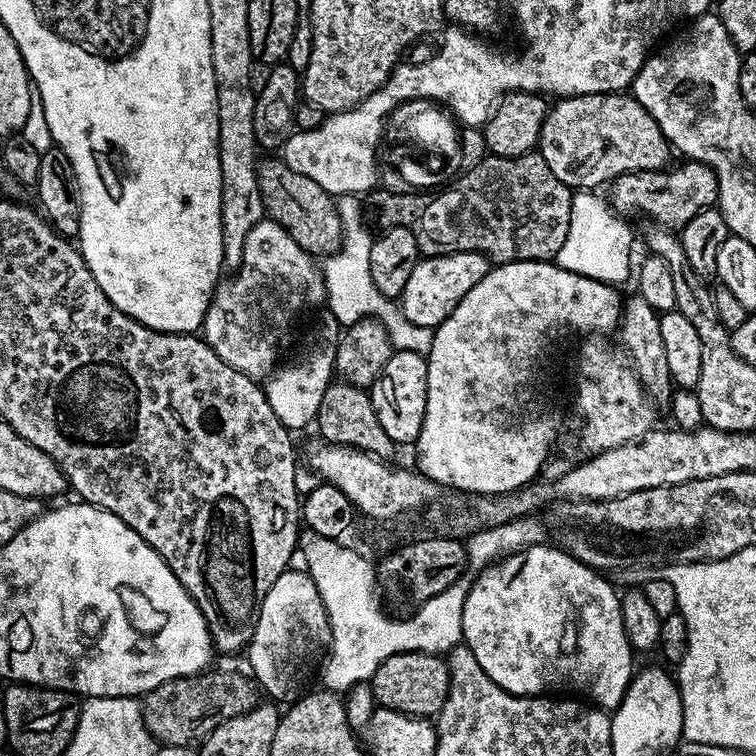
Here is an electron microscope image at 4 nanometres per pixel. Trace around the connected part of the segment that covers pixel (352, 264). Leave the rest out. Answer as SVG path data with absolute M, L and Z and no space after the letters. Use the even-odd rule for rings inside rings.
M356 194L338 196L335 197L335 202L342 218L344 237L340 249L322 260L326 308L332 311L331 319L340 326L357 324L359 320L369 318L383 321L384 311L387 310L390 300L382 295L378 286L374 286L374 278L370 278L370 246L374 236L373 233L368 233L368 228L364 225L365 209L362 207L361 197Z

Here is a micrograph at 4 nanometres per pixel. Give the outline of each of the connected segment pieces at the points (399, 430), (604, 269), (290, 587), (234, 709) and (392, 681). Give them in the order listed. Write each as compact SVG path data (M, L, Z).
M393 351L386 362L382 374L370 389L372 405L382 422L382 430L390 434L393 444L397 446L415 445L420 437L422 422L426 414L426 386L428 385L428 361L416 352Z
M580 190L573 195L570 230L566 234L566 242L562 242L562 250L558 250L555 263L574 274L582 274L586 278L594 278L613 286L620 286L627 276L629 279L634 268L634 260L632 264L632 232L628 229L629 221L613 212L611 203L605 197L603 200L602 197L596 195L600 194L592 190Z
M285 570L274 586L270 586L260 607L256 632L246 649L255 683L263 691L265 688L276 702L297 699L304 667L319 654L320 647L323 649L329 639L327 614L318 588L306 571L292 571Z
M205 670L194 676L179 676L144 694L141 701L143 722L159 745L196 748L222 722L246 714L258 703L258 688L247 675L240 672Z
M424 652L394 654L378 666L370 683L375 703L379 707L405 712L408 716L435 718L440 715L442 706L446 706L446 698L450 690L448 662L440 654L432 655Z

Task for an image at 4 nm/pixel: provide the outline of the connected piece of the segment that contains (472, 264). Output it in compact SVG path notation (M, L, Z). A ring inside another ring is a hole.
M455 252L449 256L430 256L421 259L414 266L414 274L410 274L410 282L406 282L404 295L399 297L398 304L404 307L404 316L416 328L435 330L462 302L466 294L484 275L488 273L490 261L488 257L477 252Z

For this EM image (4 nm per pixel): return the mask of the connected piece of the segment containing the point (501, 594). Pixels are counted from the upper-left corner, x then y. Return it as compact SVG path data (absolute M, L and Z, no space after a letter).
M548 542L534 544L524 552L503 557L475 577L472 589L465 600L465 609L462 610L463 643L474 654L474 658L478 658L478 666L482 666L482 670L486 670L486 674L490 674L490 678L494 682L498 682L498 686L502 686L502 690L506 690L510 694L515 696L575 694L577 697L591 702L597 708L614 710L622 702L628 684L633 678L632 657L634 657L634 651L630 642L627 641L622 626L621 597L600 576L603 575L597 569L586 567L582 562L575 560L570 553L563 552Z

